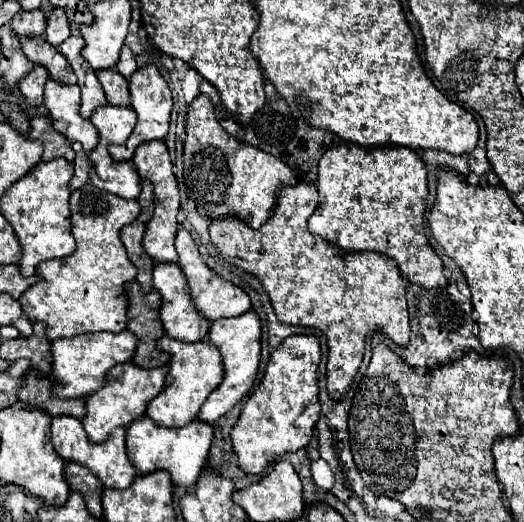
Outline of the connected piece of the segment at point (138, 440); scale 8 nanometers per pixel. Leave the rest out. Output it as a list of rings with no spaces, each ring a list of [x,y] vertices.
[[[134,420],[128,426],[126,448],[138,474],[148,474],[156,470],[166,470],[172,474],[172,484],[184,490],[192,490],[208,464],[208,452],[212,444],[212,426],[202,420],[192,420],[192,424],[180,428],[156,428],[150,420]]]

